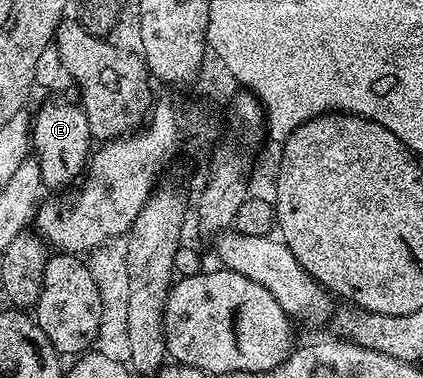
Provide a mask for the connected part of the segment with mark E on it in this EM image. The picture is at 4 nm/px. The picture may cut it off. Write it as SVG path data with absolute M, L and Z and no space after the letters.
M52 100L34 112L31 121L31 151L40 162L40 176L44 180L44 188L48 190L64 188L72 183L75 185L83 177L94 148L84 109L72 104Z

